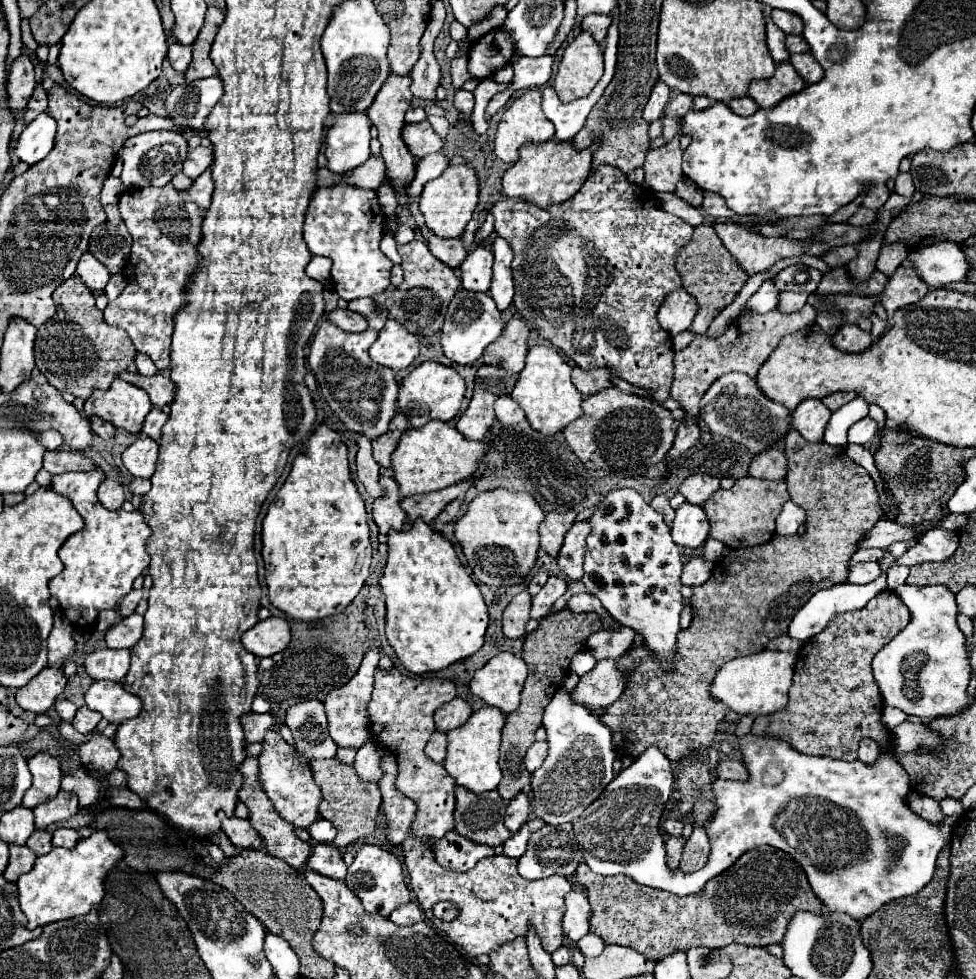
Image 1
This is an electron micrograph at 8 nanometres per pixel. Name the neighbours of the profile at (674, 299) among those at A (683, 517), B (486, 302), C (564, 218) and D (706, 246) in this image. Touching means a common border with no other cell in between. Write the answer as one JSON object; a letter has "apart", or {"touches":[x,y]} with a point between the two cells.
{"A":"apart","B":"apart","C":{"touches":[659,309]},"D":{"touches":[697,304]}}

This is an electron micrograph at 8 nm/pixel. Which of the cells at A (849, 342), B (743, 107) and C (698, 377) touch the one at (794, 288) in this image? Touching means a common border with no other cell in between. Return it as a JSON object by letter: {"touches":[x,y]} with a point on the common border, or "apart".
{"A":"apart","B":"apart","C":{"touches":[793,311]}}

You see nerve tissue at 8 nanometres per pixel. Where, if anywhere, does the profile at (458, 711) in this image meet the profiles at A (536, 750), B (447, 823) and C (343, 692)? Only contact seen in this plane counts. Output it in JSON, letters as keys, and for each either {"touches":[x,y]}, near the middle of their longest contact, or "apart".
{"A":"apart","B":{"touches":[438,708]},"C":"apart"}

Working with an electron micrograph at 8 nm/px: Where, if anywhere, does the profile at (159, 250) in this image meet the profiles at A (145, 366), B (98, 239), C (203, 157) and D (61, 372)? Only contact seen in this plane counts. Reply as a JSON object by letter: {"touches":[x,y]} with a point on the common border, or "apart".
{"A":{"touches":[150,359]},"B":{"touches":[129,234]},"C":{"touches":[201,173]},"D":{"touches":[120,328]}}

